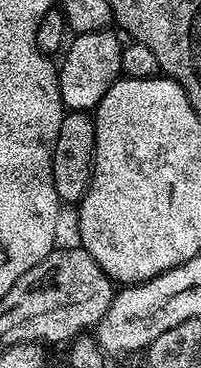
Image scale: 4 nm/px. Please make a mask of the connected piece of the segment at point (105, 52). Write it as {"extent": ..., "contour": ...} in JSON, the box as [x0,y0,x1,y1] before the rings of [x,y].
{"extent":[57,30,122,112],"contour":[[[112,30],[92,31],[82,35],[73,35],[68,40],[59,59],[57,80],[61,90],[61,101],[70,111],[92,112],[103,101],[107,89],[117,82],[121,75],[122,40],[112,35]]]}

